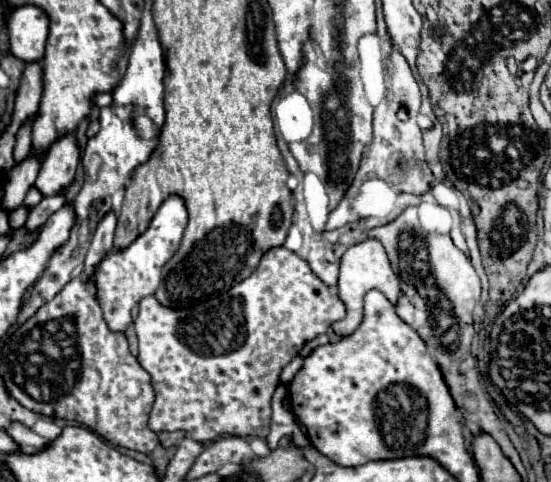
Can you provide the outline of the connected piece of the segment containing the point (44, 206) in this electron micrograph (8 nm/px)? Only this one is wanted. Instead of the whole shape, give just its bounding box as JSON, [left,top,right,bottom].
[25,193,66,233]

